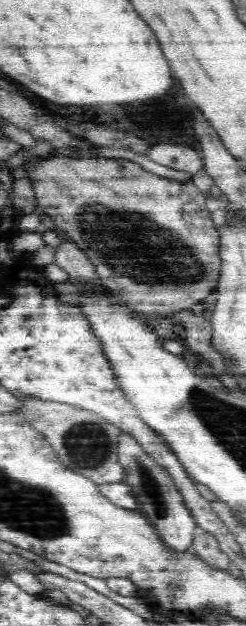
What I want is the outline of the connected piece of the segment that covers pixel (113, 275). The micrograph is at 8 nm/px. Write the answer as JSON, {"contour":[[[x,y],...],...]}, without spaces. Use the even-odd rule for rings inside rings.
{"contour":[[[50,152],[52,155],[44,157],[44,155],[36,155],[36,157],[28,157],[24,161],[24,168],[21,175],[28,175],[31,181],[35,197],[44,213],[51,219],[58,230],[64,231],[70,240],[88,256],[90,262],[97,267],[102,283],[111,291],[119,301],[125,302],[127,307],[135,309],[138,313],[146,316],[160,317],[161,315],[172,315],[182,309],[199,309],[199,304],[208,297],[208,294],[216,289],[218,275],[220,273],[220,256],[218,248],[218,230],[214,228],[214,224],[206,209],[206,193],[200,191],[196,185],[190,180],[180,182],[168,177],[155,175],[150,171],[143,169],[138,163],[129,161],[122,157],[106,158],[106,157],[77,157],[66,156],[58,152]]]}

